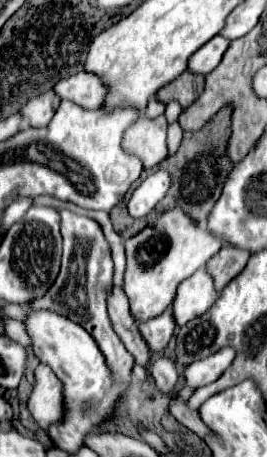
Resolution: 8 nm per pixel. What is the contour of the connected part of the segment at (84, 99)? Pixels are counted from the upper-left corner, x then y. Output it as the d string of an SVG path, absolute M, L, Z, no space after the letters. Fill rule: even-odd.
M79 71L67 79L61 79L55 85L55 91L61 99L69 99L85 109L99 109L105 103L109 87L101 83L101 77L89 71Z

